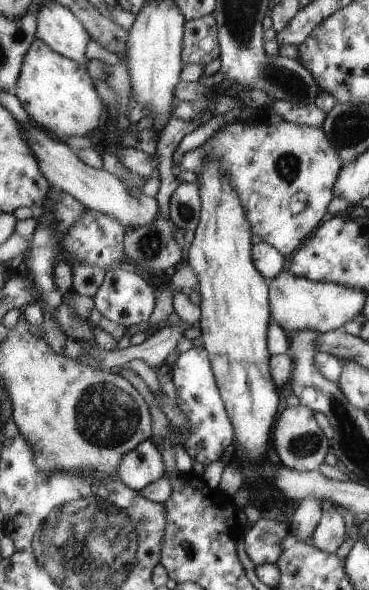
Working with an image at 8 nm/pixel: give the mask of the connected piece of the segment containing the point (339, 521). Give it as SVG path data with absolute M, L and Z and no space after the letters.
M331 500L322 501L322 516L310 541L316 548L330 554L335 554L345 541L345 521Z

